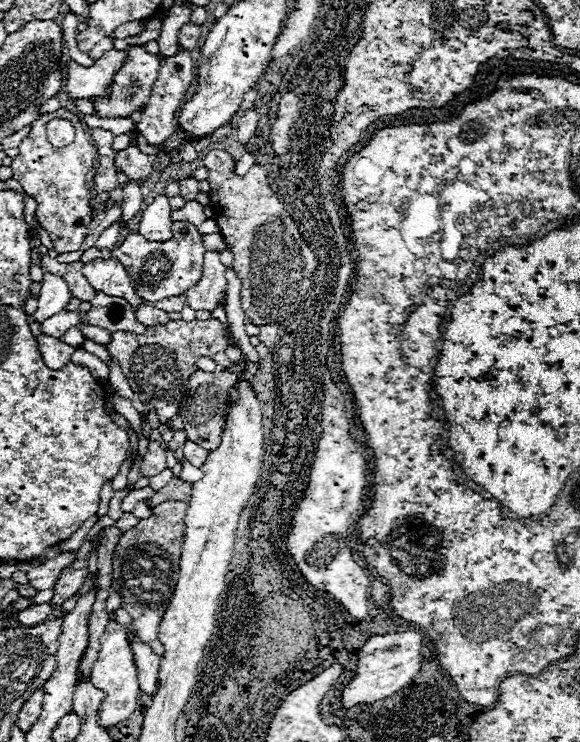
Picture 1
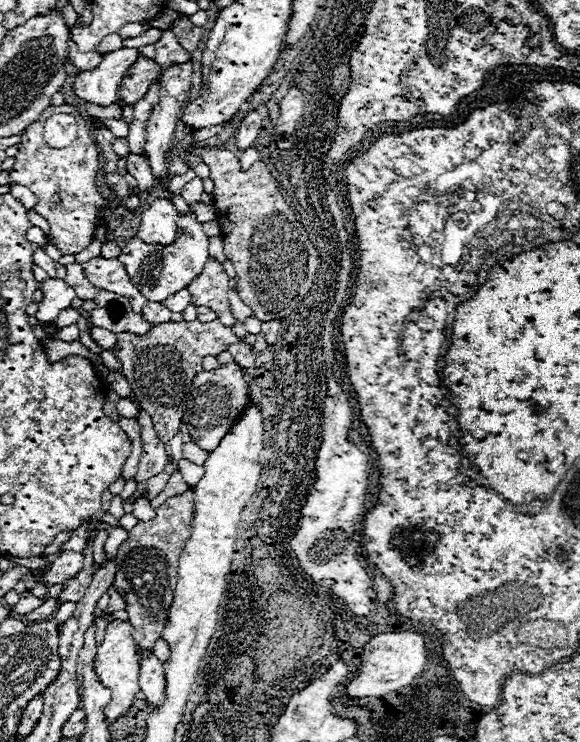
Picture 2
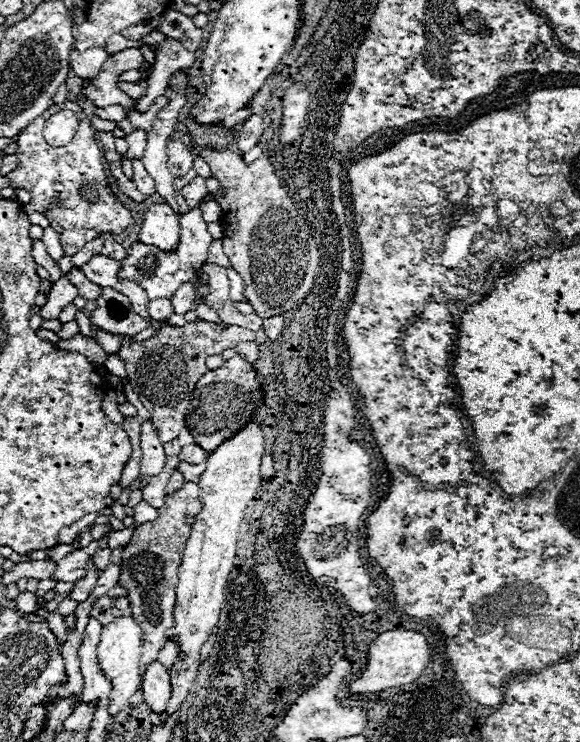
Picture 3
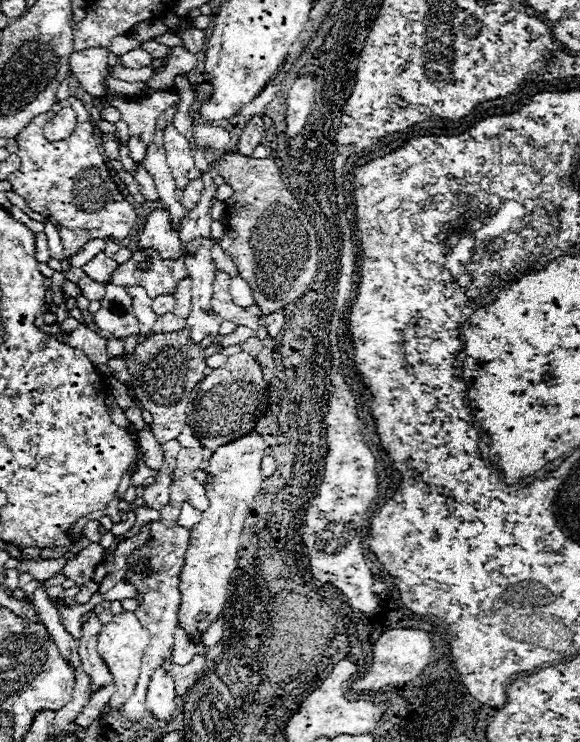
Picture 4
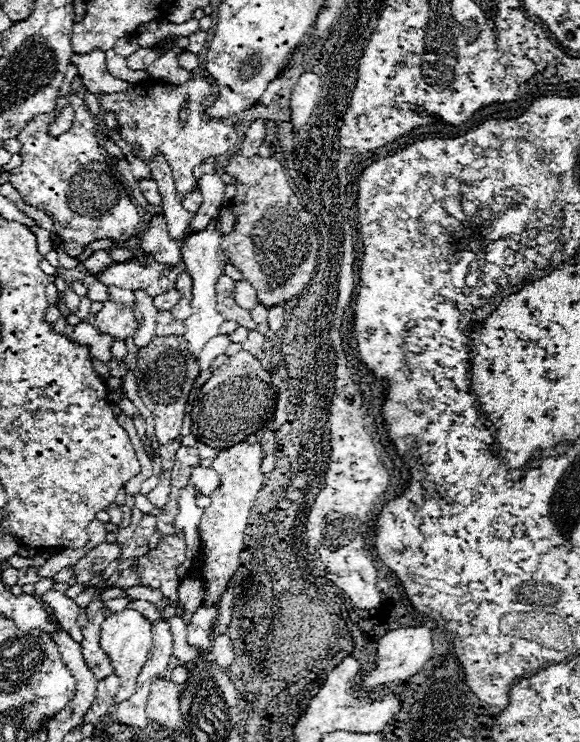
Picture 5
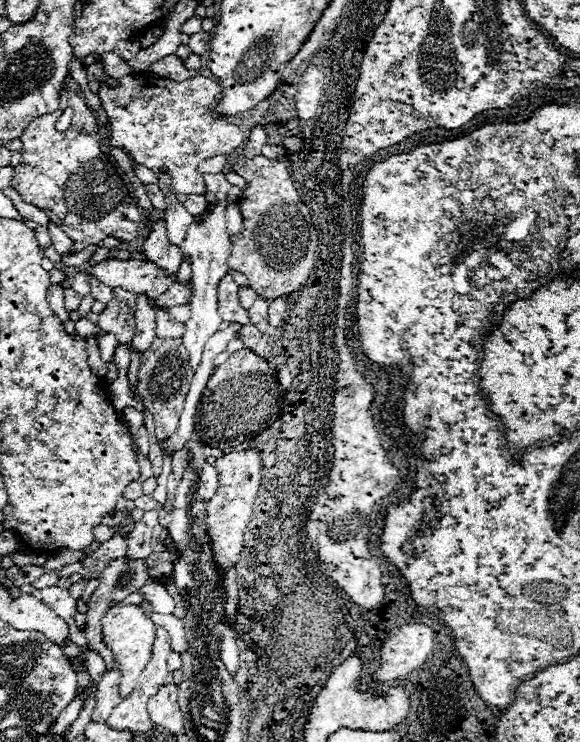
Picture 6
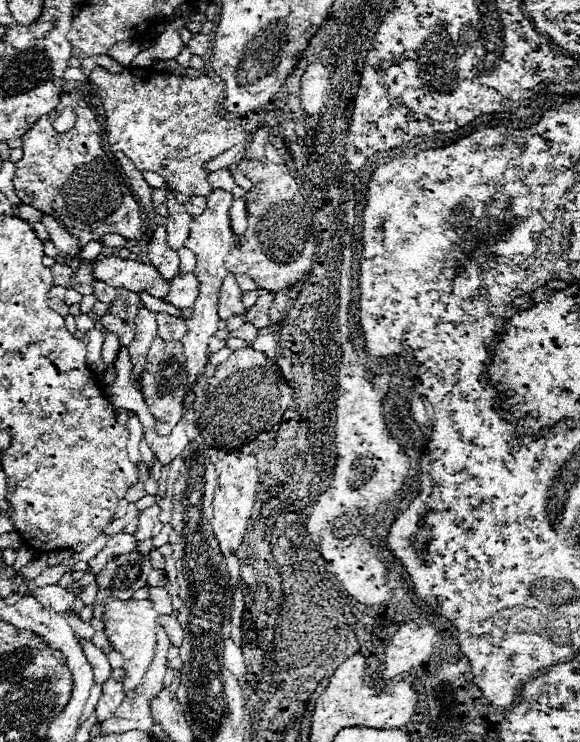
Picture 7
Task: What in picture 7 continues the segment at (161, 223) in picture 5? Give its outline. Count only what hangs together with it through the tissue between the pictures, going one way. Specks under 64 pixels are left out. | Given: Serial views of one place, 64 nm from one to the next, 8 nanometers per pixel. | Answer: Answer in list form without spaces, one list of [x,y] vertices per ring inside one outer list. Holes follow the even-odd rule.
[[[158,226],[156,232],[152,234],[152,240],[146,248],[150,262],[158,268],[160,276],[166,280],[172,280],[180,272],[180,258],[178,254],[166,244],[166,230],[164,226]]]

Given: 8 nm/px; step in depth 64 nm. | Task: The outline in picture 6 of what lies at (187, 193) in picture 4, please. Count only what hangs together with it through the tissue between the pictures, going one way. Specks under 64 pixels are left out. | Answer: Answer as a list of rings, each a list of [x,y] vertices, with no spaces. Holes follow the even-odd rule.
[[[190,194],[184,202],[184,208],[192,214],[192,216],[200,216],[206,210],[206,198],[202,194]]]

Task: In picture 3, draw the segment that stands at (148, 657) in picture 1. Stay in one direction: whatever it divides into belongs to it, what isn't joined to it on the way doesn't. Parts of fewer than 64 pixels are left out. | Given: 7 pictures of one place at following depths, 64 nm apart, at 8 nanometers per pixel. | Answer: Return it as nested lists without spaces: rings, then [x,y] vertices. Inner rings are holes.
[[[160,662],[148,666],[148,672],[144,674],[142,682],[142,692],[144,702],[152,712],[156,714],[166,712],[166,704],[172,696],[172,684],[170,684],[170,672]]]

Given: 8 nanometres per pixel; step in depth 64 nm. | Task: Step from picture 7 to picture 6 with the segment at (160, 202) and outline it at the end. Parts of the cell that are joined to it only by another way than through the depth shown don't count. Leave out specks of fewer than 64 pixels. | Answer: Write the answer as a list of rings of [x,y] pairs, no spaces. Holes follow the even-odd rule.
[[[146,184],[146,190],[148,190],[148,198],[150,198],[152,206],[158,208],[158,210],[164,210],[166,208],[166,198],[164,198],[162,190],[156,184]]]

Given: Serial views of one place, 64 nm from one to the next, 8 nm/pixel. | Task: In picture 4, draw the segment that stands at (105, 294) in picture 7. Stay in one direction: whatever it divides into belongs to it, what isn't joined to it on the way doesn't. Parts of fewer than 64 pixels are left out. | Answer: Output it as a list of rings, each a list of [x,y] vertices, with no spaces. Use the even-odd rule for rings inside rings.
[[[88,276],[86,278],[82,278],[80,282],[78,282],[78,286],[80,286],[80,290],[82,290],[82,294],[88,298],[88,300],[102,300],[102,296],[106,294],[106,290],[104,290],[104,284],[98,284],[96,280],[90,280]]]

